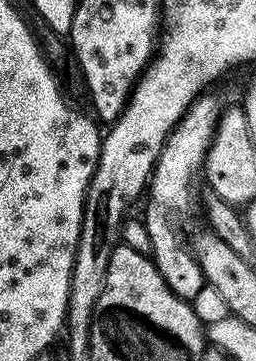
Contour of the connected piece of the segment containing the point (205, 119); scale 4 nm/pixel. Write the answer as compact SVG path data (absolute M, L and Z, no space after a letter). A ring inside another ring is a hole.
M203 93L195 99L186 111L184 118L174 126L174 131L166 138L158 164L154 167L154 174L150 176L148 184L148 199L150 204L146 207L144 222L148 236L152 241L151 256L160 277L182 299L194 301L201 293L202 287L207 286L206 278L202 276L202 269L194 252L180 236L174 232L174 227L166 219L174 219L178 211L186 211L194 203L194 178L199 178L206 162L206 155L210 151L210 142L214 139L214 132L220 122L224 106L211 93Z

